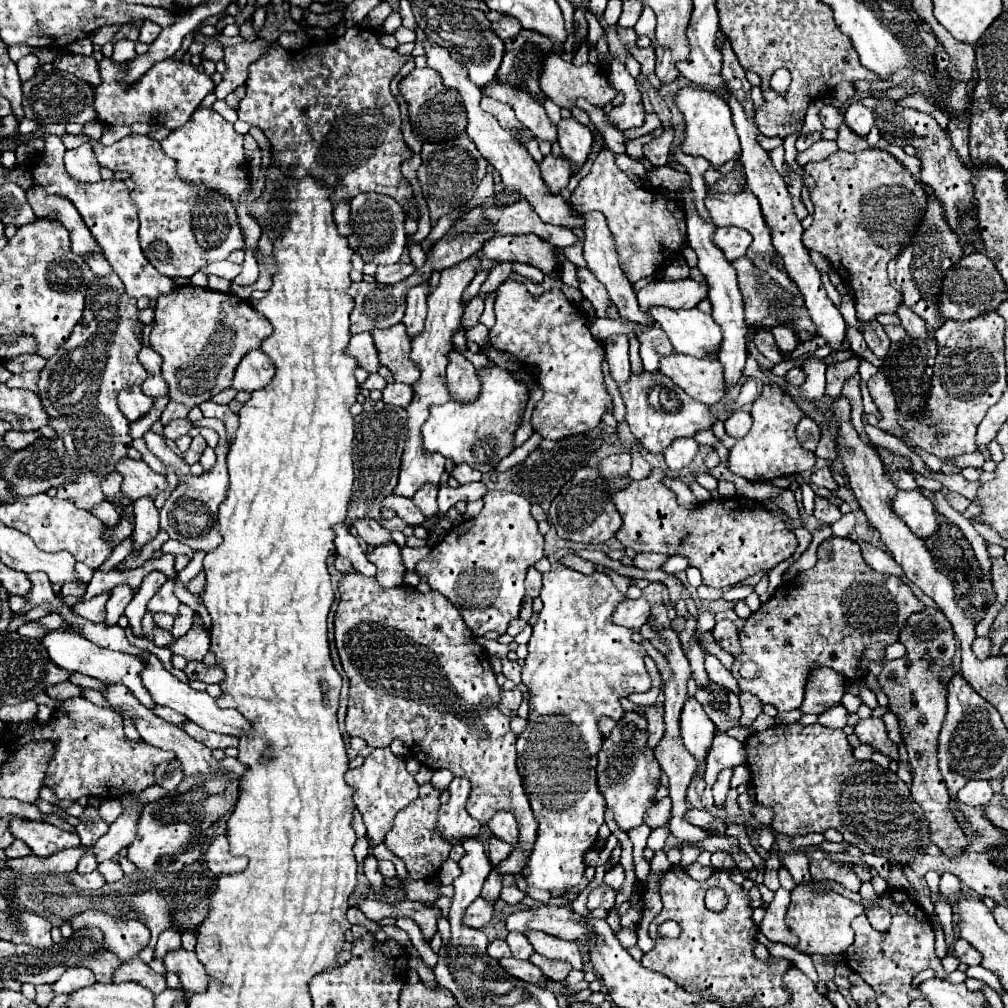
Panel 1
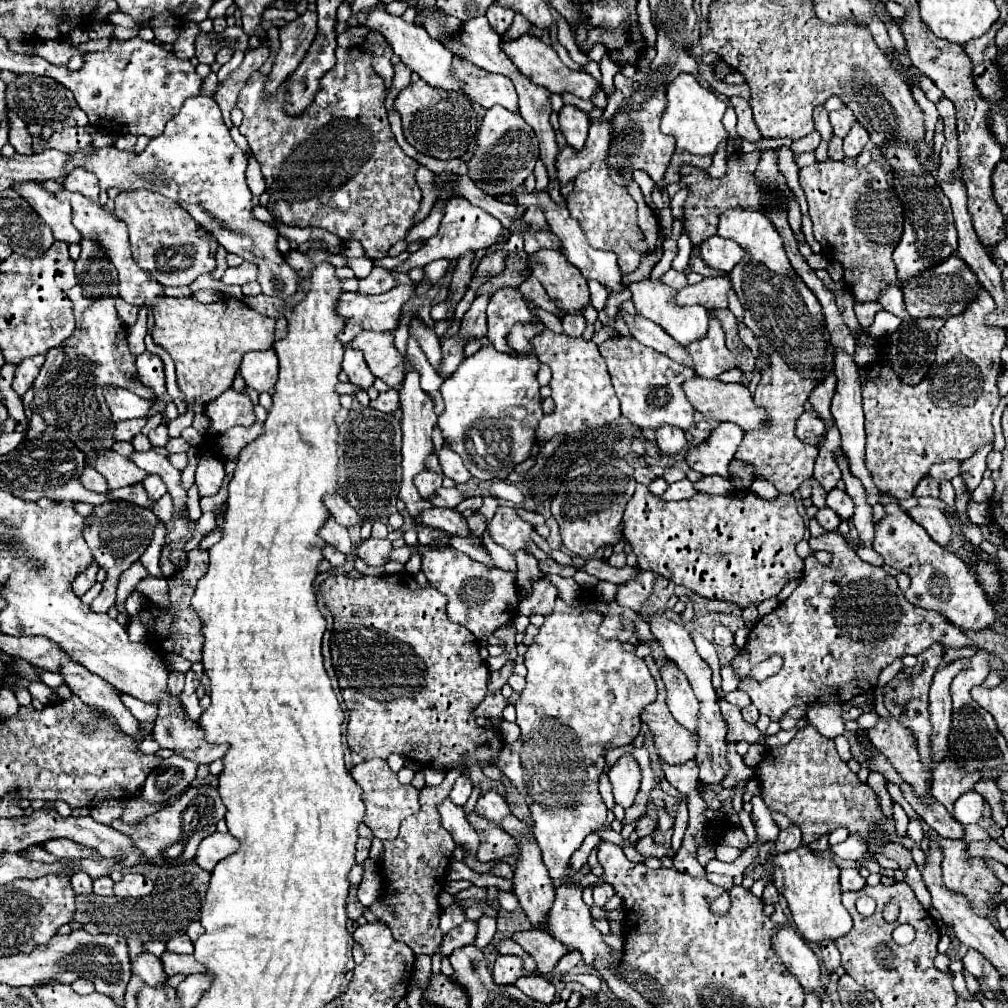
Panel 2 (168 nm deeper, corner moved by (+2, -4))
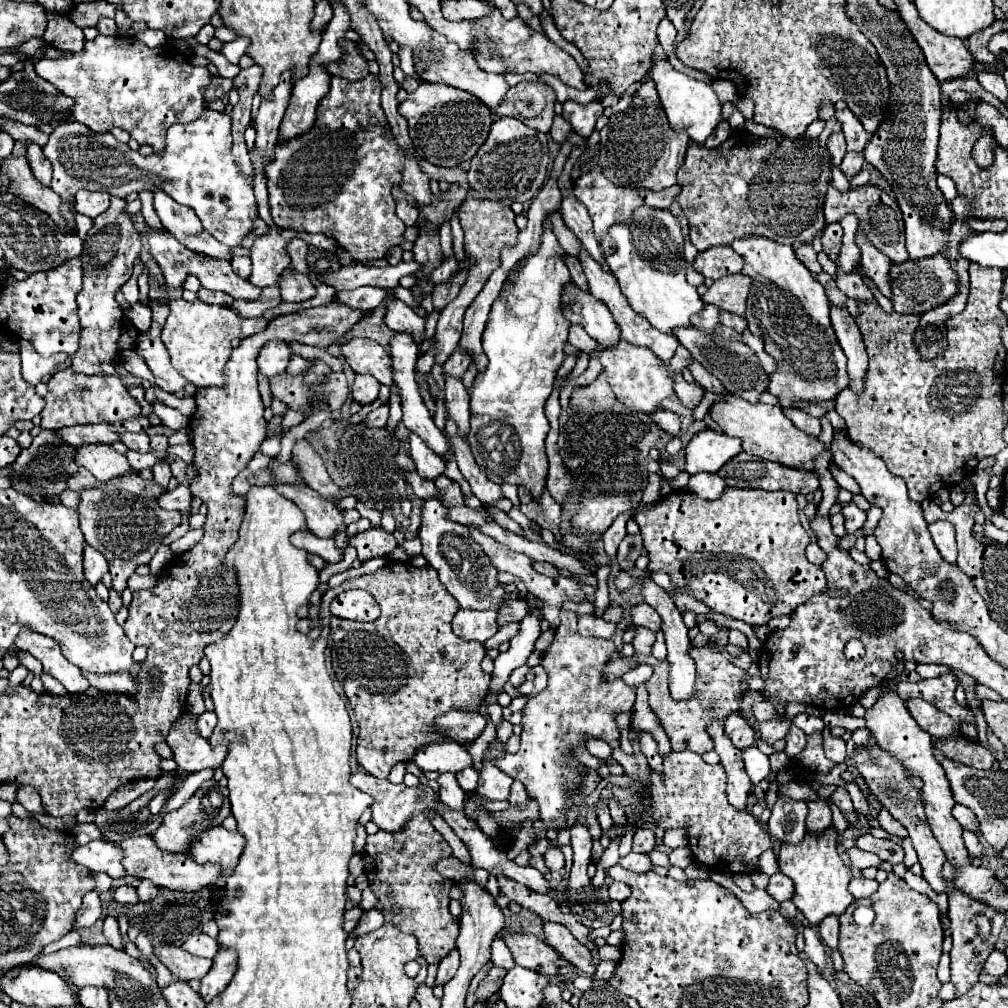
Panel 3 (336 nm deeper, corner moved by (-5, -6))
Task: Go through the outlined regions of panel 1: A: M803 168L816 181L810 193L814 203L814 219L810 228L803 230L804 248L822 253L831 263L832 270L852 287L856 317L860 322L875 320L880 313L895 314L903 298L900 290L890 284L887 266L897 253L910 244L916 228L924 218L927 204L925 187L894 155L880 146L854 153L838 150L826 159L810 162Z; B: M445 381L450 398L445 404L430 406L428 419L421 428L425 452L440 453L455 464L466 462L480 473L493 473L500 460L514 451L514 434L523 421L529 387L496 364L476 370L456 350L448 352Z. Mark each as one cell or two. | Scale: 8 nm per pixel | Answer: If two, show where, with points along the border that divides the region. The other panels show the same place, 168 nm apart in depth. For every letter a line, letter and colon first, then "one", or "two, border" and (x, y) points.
A: one
B: two, border (477, 370), (475, 372), (479, 380), (479, 390), (474, 399), (465, 403), (450, 398)

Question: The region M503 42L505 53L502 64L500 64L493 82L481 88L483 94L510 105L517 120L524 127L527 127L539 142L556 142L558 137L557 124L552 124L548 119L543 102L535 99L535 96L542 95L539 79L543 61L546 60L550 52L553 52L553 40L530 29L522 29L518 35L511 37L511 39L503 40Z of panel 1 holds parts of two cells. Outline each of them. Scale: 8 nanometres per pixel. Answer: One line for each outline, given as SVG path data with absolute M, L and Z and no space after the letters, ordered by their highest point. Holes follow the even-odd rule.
M530 29L503 40L504 56L495 79L531 96L542 95L539 79L543 61L553 52L553 40Z
M496 79L491 84L484 85L481 90L483 94L496 99L496 101L510 105L517 120L524 127L527 127L539 142L554 143L557 141L557 124L552 124L548 119L543 102L537 101L535 96L531 96L527 92L521 92L512 84L505 84Z

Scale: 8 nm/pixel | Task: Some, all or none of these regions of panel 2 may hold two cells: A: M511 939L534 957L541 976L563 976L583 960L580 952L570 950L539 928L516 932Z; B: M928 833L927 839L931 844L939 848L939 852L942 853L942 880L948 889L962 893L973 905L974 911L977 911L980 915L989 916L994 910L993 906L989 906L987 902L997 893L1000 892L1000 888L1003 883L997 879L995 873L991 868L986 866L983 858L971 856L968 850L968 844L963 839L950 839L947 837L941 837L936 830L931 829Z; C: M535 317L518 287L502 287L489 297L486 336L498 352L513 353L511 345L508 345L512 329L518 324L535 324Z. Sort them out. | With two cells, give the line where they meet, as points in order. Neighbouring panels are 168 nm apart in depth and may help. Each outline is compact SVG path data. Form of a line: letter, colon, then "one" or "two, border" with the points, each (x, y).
A: two, border (571, 950), (551, 969), (548, 973), (549, 976)
B: one
C: one

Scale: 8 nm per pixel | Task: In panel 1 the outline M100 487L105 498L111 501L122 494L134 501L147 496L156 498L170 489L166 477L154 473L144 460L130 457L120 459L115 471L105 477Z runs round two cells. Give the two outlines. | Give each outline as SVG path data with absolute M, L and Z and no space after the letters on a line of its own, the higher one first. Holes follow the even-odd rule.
M124 457L116 463L116 472L122 475L121 493L129 500L140 500L140 497L153 497L168 491L167 478L154 473L144 460Z
M115 470L110 472L110 474L105 477L105 480L101 482L100 487L107 500L113 501L115 498L119 498L119 496L123 494L121 493L122 480L122 475Z

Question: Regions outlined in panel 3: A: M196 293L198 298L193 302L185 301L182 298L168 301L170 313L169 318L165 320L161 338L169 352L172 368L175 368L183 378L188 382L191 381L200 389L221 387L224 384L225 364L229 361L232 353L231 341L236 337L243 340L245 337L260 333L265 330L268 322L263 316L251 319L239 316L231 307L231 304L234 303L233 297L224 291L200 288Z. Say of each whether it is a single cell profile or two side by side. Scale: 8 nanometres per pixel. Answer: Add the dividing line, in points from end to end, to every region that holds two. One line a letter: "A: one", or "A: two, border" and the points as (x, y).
A: two, border (197, 298), (210, 304), (230, 307)

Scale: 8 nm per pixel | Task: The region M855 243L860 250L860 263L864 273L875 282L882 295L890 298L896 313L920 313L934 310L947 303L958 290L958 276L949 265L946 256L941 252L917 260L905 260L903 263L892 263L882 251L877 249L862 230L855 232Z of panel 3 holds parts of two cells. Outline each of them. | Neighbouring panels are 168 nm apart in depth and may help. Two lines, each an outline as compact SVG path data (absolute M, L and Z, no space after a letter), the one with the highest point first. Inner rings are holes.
M862 230L855 232L855 243L860 250L860 263L864 273L875 282L882 295L891 298L889 267L891 259L877 249Z
M941 252L917 260L905 260L903 263L890 263L889 267L891 304L896 313L920 313L934 310L947 303L958 290L958 276Z

